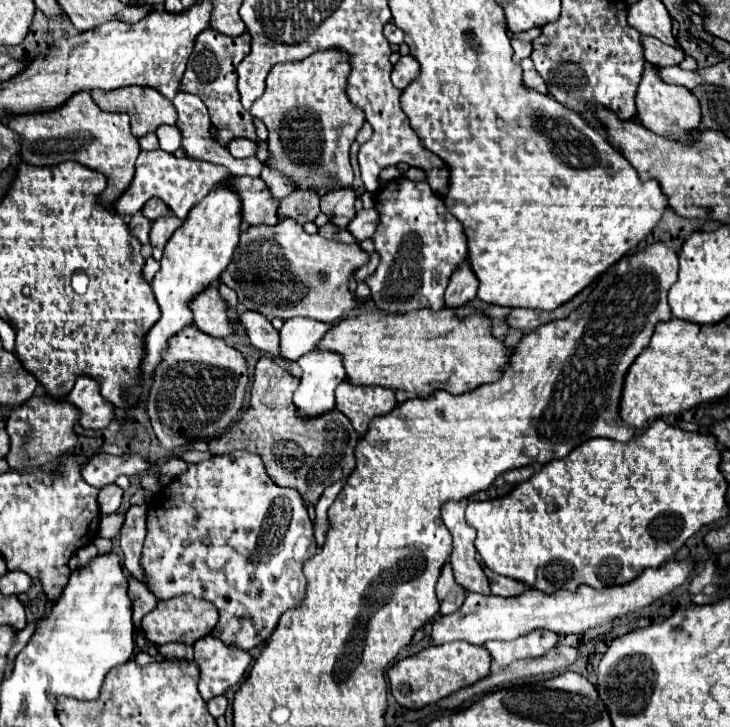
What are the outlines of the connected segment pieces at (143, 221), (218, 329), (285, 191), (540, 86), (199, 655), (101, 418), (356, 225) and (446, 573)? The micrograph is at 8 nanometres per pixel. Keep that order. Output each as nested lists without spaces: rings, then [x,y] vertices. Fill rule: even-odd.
[[[142,212],[134,214],[128,222],[130,234],[136,236],[140,240],[140,244],[148,244],[148,232],[150,232],[150,220],[146,216],[142,216]]]
[[[210,286],[206,292],[194,296],[190,310],[194,312],[194,326],[198,326],[202,332],[216,338],[226,338],[232,334],[232,326],[226,320],[228,308],[222,302],[216,286]]]
[[[264,168],[260,178],[268,184],[272,196],[278,198],[278,200],[282,200],[284,196],[294,192],[294,184],[290,184],[290,180],[286,180],[286,176],[282,176],[280,172],[274,172],[272,168]]]
[[[526,58],[526,60],[522,60],[522,62],[520,62],[520,66],[522,66],[522,70],[524,70],[522,80],[524,80],[526,88],[530,88],[530,90],[538,90],[538,92],[546,94],[546,92],[548,92],[548,90],[546,90],[546,84],[544,84],[542,76],[536,72],[536,68],[534,68],[532,60],[530,60],[530,58]]]
[[[214,636],[198,640],[194,652],[194,662],[200,668],[198,692],[204,700],[224,694],[244,676],[250,664],[250,654],[246,650],[222,644],[222,640]]]
[[[80,376],[66,396],[66,400],[80,410],[80,426],[86,430],[102,430],[114,420],[114,406],[102,398],[96,380]]]
[[[370,208],[370,210],[360,210],[360,212],[354,216],[354,220],[346,226],[346,230],[348,230],[348,232],[356,238],[356,242],[360,244],[362,240],[366,240],[366,238],[370,238],[370,236],[374,234],[376,224],[378,224],[378,214],[376,214],[374,208]]]
[[[446,564],[442,568],[442,574],[440,574],[440,580],[438,580],[438,586],[436,586],[436,594],[438,594],[438,600],[440,600],[440,614],[456,612],[466,598],[464,588],[460,588],[454,580],[450,564]]]

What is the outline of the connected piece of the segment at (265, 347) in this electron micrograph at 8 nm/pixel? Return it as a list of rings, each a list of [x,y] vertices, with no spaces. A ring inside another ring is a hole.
[[[242,312],[238,322],[244,326],[246,336],[254,348],[268,352],[268,354],[274,354],[274,356],[280,354],[280,336],[262,314]]]

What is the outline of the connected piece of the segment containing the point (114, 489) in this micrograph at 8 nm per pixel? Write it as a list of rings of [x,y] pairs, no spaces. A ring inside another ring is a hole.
[[[110,484],[110,486],[102,488],[100,496],[98,496],[102,514],[114,514],[122,504],[122,494],[124,494],[124,490],[120,486],[116,486],[116,484]]]

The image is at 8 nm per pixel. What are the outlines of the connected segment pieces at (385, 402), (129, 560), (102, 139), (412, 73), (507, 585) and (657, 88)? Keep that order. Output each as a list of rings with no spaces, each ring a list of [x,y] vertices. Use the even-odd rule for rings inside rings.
[[[346,380],[336,388],[336,408],[350,418],[360,436],[366,434],[372,418],[386,416],[394,406],[394,392],[382,386],[352,386]]]
[[[144,504],[130,506],[130,510],[126,512],[126,522],[120,530],[120,546],[124,552],[124,568],[130,572],[130,576],[140,580],[142,584],[146,584],[144,568],[140,564],[144,536],[146,536],[146,506]]]
[[[76,92],[62,108],[54,112],[32,112],[30,116],[6,116],[6,124],[22,136],[20,160],[34,166],[56,166],[64,160],[76,160],[82,166],[106,176],[106,190],[100,198],[112,204],[132,182],[134,162],[140,154],[138,140],[130,132],[126,114],[100,110],[88,92]]]
[[[402,56],[392,70],[392,84],[402,90],[410,84],[410,80],[414,80],[418,76],[418,72],[420,72],[418,62],[412,56]]]
[[[486,574],[488,580],[490,580],[490,590],[492,594],[498,594],[498,596],[520,596],[522,592],[526,592],[526,584],[514,580],[514,578],[508,578],[508,576],[500,576],[500,574]]]
[[[654,66],[646,68],[642,74],[642,82],[636,92],[636,106],[638,106],[640,124],[646,126],[648,130],[652,130],[654,134],[658,134],[658,136],[662,134],[664,138],[670,138],[676,142],[694,144],[694,140],[696,140],[694,132],[700,132],[700,122],[702,122],[698,98],[684,86],[670,86],[670,84],[664,84],[662,80],[658,80]]]

